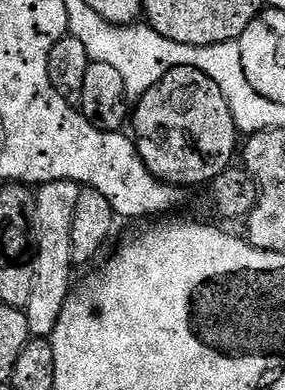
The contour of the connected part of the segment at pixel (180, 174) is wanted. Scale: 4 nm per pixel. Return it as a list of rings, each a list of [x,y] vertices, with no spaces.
[[[193,66],[173,67],[160,82],[136,100],[129,117],[129,129],[133,134],[135,149],[147,170],[158,181],[180,187],[206,186],[214,181],[217,175],[221,175],[234,162],[231,161],[234,157],[236,160],[237,146],[241,141],[241,134],[235,127],[235,110],[229,107],[229,103],[225,103],[221,87],[217,87],[217,83],[213,83],[205,71],[197,71],[197,67]]]

